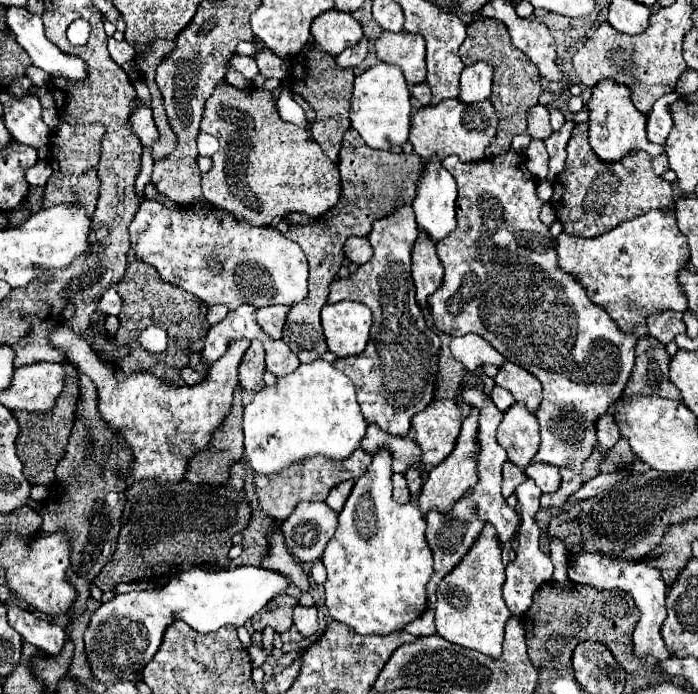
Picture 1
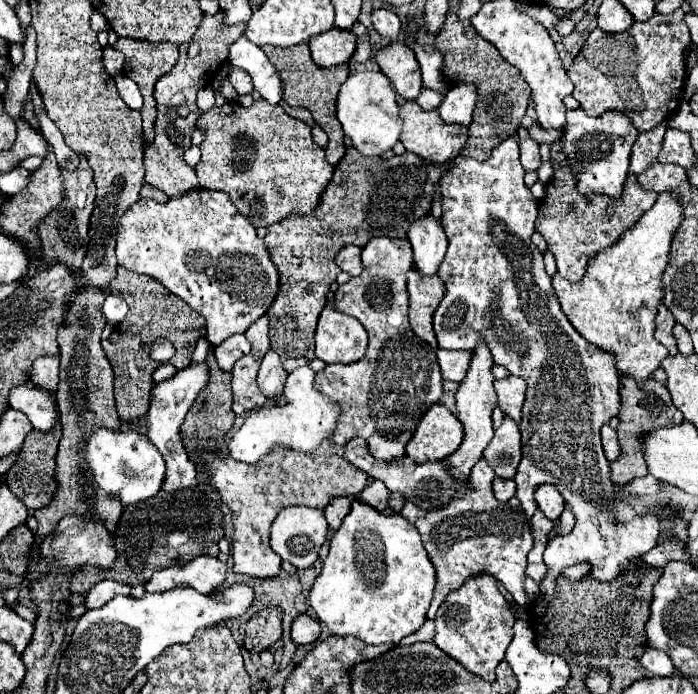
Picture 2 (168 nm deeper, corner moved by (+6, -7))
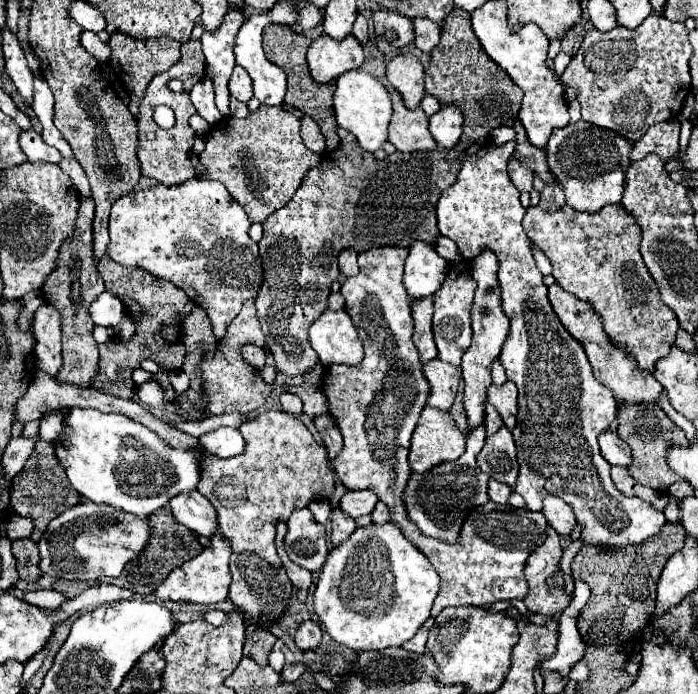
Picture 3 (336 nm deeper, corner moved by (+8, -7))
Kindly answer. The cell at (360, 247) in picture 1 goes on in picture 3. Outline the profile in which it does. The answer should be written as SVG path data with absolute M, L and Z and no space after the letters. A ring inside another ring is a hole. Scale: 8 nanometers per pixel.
M345 249L339 255L339 269L343 275L351 277L359 273L359 265L357 265L357 253L353 249Z

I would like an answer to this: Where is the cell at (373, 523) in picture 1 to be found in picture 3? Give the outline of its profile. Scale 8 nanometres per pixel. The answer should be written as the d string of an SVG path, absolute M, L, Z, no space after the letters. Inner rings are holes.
M393 523L369 525L365 529L355 529L341 547L331 549L317 581L315 613L333 641L353 651L381 651L385 647L401 647L421 629L429 619L437 591L439 579L433 565L405 539L405 535L401 535L401 531L397 531L397 527L393 527Z

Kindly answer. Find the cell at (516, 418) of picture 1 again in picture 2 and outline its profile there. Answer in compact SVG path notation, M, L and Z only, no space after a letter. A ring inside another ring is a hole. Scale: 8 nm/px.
M505 417L501 427L495 429L495 437L483 451L485 461L493 467L493 471L503 479L513 479L517 465L521 461L521 433L519 425Z

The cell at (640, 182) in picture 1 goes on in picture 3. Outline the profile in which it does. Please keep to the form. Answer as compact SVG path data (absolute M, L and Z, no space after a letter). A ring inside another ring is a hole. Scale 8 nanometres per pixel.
M553 183L553 187L543 189L539 205L527 209L527 215L523 219L523 229L527 237L533 241L533 245L539 251L543 251L547 259L551 261L555 283L567 293L575 295L577 299L591 303L591 307L595 309L595 313L601 317L605 325L605 333L609 341L621 349L625 345L629 355L633 355L637 367L641 367L641 371L653 373L655 361L659 357L665 357L669 353L669 347L675 343L679 321L675 313L661 301L657 283L653 281L653 277L649 275L641 259L641 253L639 253L641 235L639 235L635 219L621 205L605 205L601 211L593 215L575 211L573 207L565 203L565 195L561 187Z

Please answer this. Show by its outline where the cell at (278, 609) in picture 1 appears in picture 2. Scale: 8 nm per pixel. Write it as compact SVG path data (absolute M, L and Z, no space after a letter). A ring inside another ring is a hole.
M265 607L257 611L245 625L245 649L259 653L281 639L281 607Z

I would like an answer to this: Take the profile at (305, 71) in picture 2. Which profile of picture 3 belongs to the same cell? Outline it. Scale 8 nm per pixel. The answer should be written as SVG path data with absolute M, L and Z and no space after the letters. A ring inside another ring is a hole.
M267 25L263 31L263 49L265 49L267 59L271 63L275 63L277 67L281 67L287 75L287 93L285 93L283 103L303 111L305 115L309 115L321 127L321 133L327 139L327 147L333 149L339 145L337 123L335 123L335 115L333 115L333 87L335 87L335 83L319 85L311 79L309 69L307 69L307 59L305 59L309 45L311 45L309 37L289 29L287 25Z

